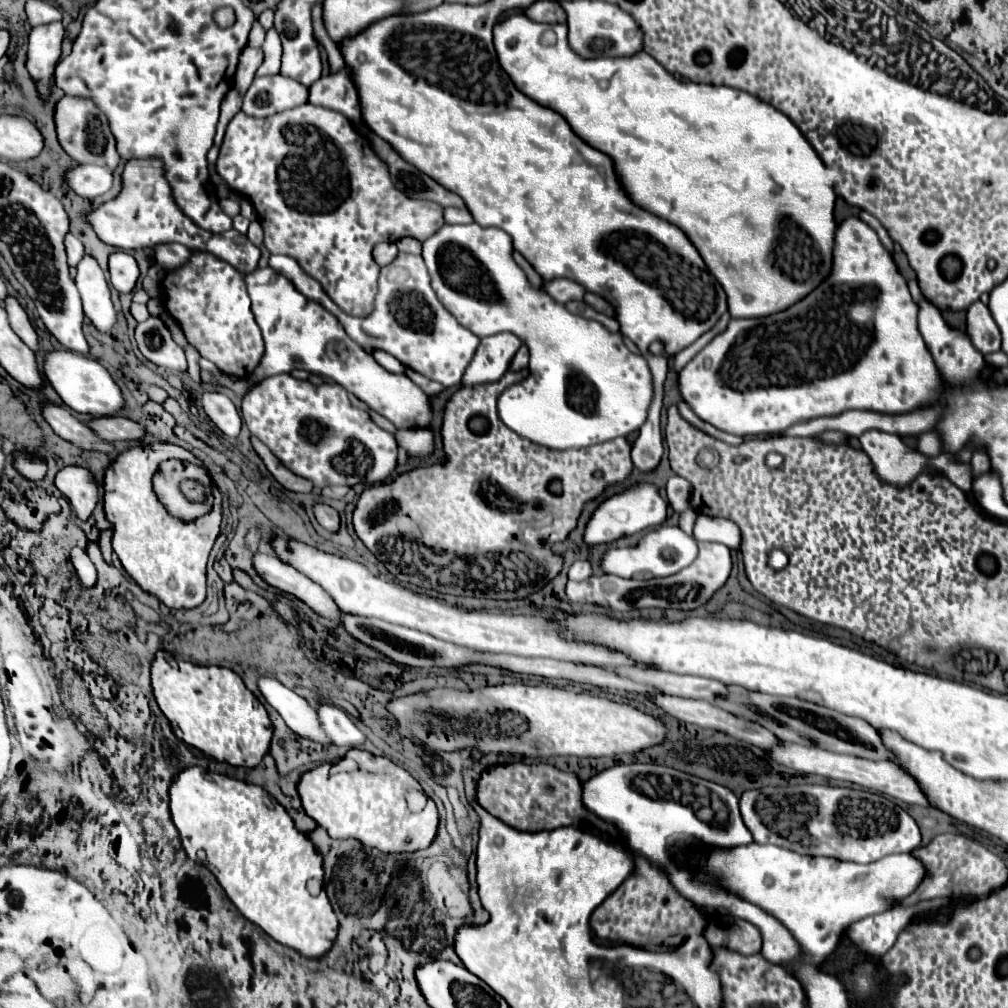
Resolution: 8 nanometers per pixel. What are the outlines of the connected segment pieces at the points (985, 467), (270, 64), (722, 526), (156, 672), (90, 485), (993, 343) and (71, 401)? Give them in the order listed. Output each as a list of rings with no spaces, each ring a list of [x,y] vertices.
[[[976,452],[974,456],[972,456],[972,460],[970,460],[970,466],[972,466],[972,478],[978,478],[978,476],[982,476],[984,472],[988,472],[990,470],[990,460],[986,460],[988,456],[984,454],[984,452]]]
[[[270,28],[265,36],[265,41],[262,45],[264,52],[264,61],[256,71],[255,77],[268,76],[280,72],[282,45],[276,29]]]
[[[698,514],[694,522],[694,538],[700,542],[718,542],[732,550],[740,548],[742,534],[740,528],[728,518],[708,518]]]
[[[160,650],[152,662],[152,688],[156,702],[164,712],[164,716],[170,720],[174,734],[186,744],[198,748],[200,752],[220,762],[228,762],[232,766],[244,766],[244,768],[258,766],[260,760],[268,754],[268,746],[272,740],[270,716],[262,706],[262,702],[244,686],[240,676],[234,674],[232,670],[220,666],[198,666],[184,660],[176,662],[176,658],[170,652]]]
[[[64,466],[56,478],[56,488],[68,500],[70,508],[80,520],[88,520],[96,502],[98,502],[98,484],[92,474],[80,466]]]
[[[974,302],[968,308],[966,332],[970,334],[974,346],[982,354],[990,354],[990,352],[1000,350],[1000,330],[998,330],[996,322],[990,318],[990,312],[988,312],[986,304]]]
[[[44,350],[42,358],[44,358],[42,372],[44,372],[46,382],[56,390],[62,402],[74,412],[90,414],[98,418],[98,416],[116,414],[116,410],[124,406],[124,398],[118,384],[112,380],[108,370],[100,362],[86,358],[82,354],[70,352],[70,350],[48,350],[48,352]]]

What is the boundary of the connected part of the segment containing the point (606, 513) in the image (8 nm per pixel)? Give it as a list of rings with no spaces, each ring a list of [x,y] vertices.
[[[640,484],[634,488],[628,488],[626,492],[612,496],[608,500],[604,500],[596,512],[592,514],[586,532],[584,532],[584,540],[588,544],[610,544],[616,542],[624,536],[632,536],[640,530],[652,528],[652,526],[660,526],[666,520],[666,500],[662,500],[662,496],[658,494],[658,490],[652,484]]]

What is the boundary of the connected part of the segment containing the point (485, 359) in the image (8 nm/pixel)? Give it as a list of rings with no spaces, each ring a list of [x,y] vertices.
[[[510,332],[482,338],[470,362],[470,368],[462,378],[462,384],[496,382],[510,368],[510,362],[518,348],[520,348],[518,338]]]

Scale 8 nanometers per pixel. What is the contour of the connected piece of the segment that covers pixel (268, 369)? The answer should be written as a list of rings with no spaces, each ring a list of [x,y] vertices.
[[[270,266],[258,268],[244,278],[256,324],[262,330],[266,344],[262,362],[254,370],[254,378],[262,380],[274,374],[284,374],[294,368],[316,372],[332,378],[350,394],[366,402],[374,412],[388,418],[396,428],[428,428],[432,422],[432,408],[428,396],[406,376],[392,374],[382,368],[360,344],[356,344],[326,308],[302,296],[294,284],[276,274]]]

